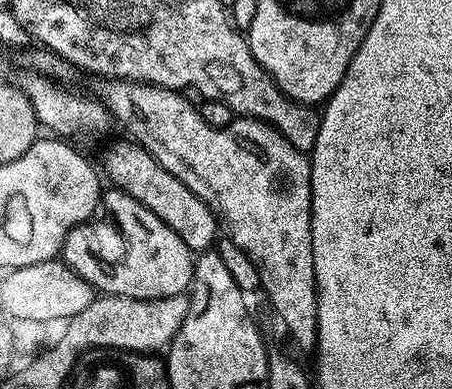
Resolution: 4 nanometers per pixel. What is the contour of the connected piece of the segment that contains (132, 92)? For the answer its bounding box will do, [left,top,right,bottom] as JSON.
[99,81,320,349]

